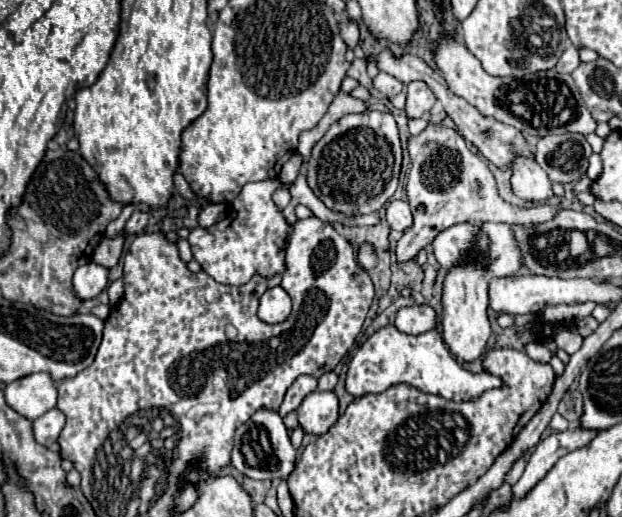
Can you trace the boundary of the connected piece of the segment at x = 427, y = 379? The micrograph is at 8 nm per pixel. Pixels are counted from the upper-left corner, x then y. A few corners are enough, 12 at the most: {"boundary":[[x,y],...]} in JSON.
{"boundary":[[440,330],[374,332],[354,354],[354,398],[410,384],[462,402],[506,386],[470,374]]}

